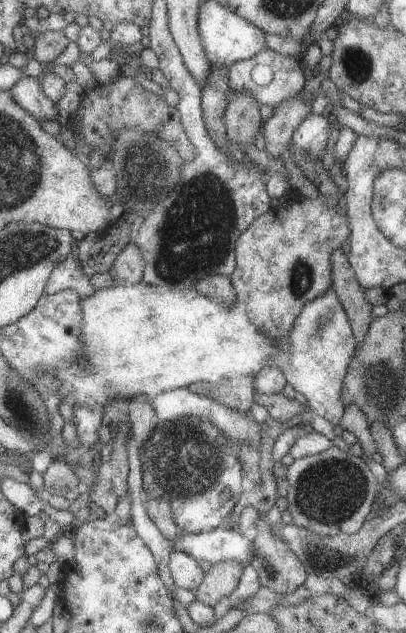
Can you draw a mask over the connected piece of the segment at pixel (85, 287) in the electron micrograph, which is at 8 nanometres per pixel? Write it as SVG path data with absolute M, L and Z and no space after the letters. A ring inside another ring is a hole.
M72 253L56 266L45 286L45 292L48 294L54 294L64 289L72 289L78 294L88 297L96 292L85 275L79 258Z

